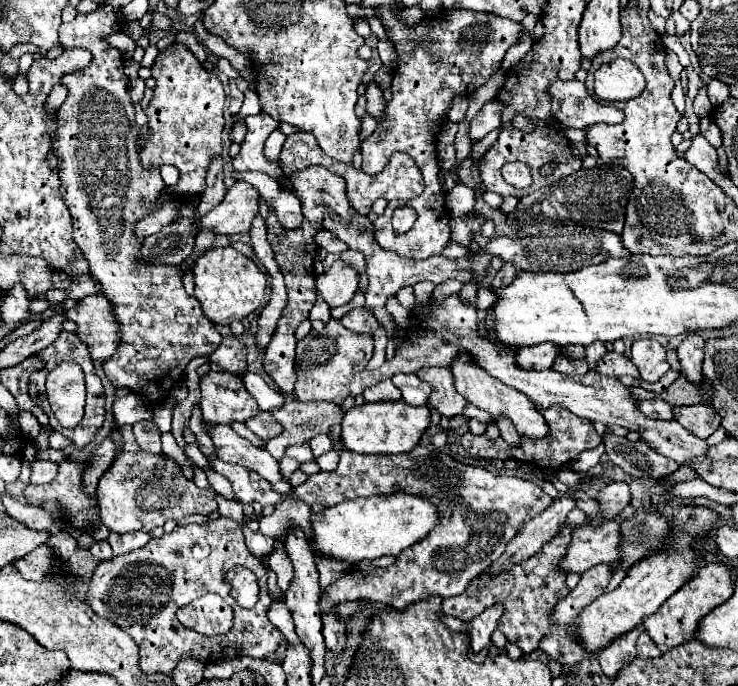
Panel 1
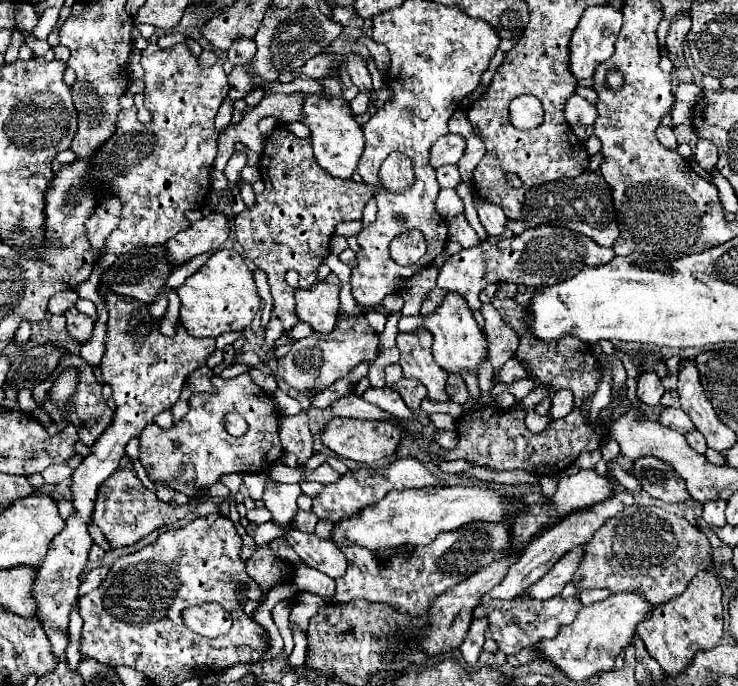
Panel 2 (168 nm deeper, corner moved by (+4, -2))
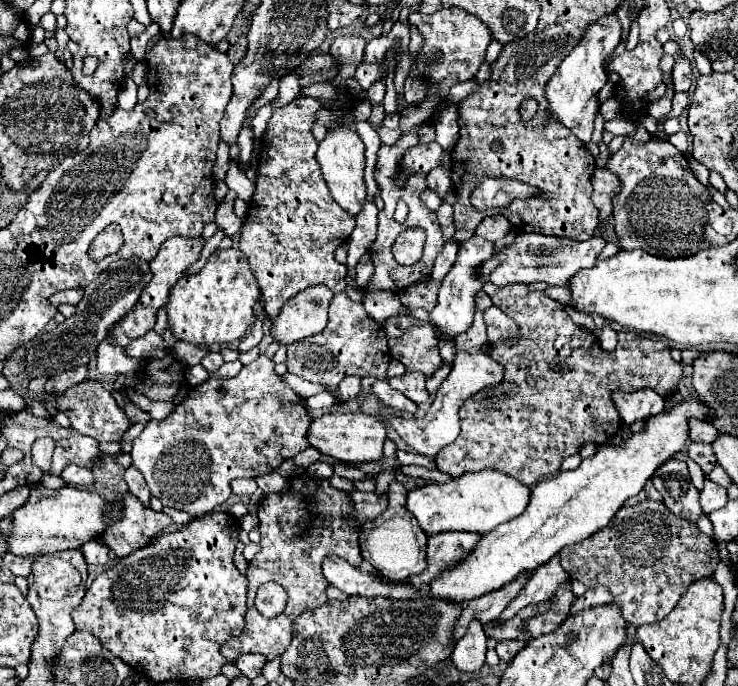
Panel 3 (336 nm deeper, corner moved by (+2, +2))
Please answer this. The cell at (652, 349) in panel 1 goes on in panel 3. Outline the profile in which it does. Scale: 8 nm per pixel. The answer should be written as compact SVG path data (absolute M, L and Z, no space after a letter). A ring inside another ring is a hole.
M641 388L631 394L619 394L615 402L625 424L633 424L635 420L655 416L663 410L663 400L653 388Z

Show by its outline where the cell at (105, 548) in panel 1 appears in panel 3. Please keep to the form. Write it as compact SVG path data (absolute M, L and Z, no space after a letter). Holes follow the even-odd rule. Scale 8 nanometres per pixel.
M89 540L89 544L83 544L81 552L89 564L107 564L107 560L109 560L107 558L109 550L103 544L99 544L97 540Z

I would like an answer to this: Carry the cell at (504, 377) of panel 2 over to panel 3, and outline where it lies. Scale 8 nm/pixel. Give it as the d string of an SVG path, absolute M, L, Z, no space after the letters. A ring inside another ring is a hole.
M457 352L455 356L455 362L453 362L453 368L451 368L451 374L447 376L447 380L439 386L439 392L435 396L435 402L431 404L429 412L425 414L423 420L405 420L401 416L391 416L387 420L389 428L393 428L415 452L419 454L425 454L429 458L435 458L435 452L441 450L443 446L451 444L457 436L459 436L459 406L469 398L473 396L475 392L483 390L483 388L491 388L491 386L497 386L501 384L503 380L503 374L505 374L505 368L495 362L493 358L477 352L477 354L465 354L465 352Z

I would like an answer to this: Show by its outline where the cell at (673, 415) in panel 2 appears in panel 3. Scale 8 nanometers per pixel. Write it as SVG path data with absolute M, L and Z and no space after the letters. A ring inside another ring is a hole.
M689 418L689 436L691 440L697 442L711 442L717 436L717 428L709 420L699 420L699 418Z

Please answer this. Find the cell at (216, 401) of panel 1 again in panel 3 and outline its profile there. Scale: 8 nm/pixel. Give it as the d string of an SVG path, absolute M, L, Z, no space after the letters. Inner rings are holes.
M261 354L255 362L251 362L249 366L243 366L243 370L233 376L233 378L227 378L227 380L221 380L221 378L209 378L201 384L197 384L195 388L189 390L187 398L175 406L175 410L165 418L165 420L151 420L145 430L133 440L133 450L131 450L131 458L133 458L133 466L137 466L141 470L141 474L145 476L145 482L151 490L151 496L157 496L163 506L171 506L171 508L179 508L179 510L185 510L189 512L191 516L199 516L199 514L205 514L205 512L211 512L215 506L223 504L229 496L231 496L231 480L235 478L255 478L255 476L261 476L261 474L269 474L273 472L283 460L287 458L293 458L297 452L305 450L309 446L309 440L307 440L307 430L309 430L309 424L311 424L311 416L305 408L305 400L299 398L297 402L297 394L283 382L281 376L277 376L273 372L273 360L267 358L265 354ZM217 388L225 388L225 394L219 394Z

